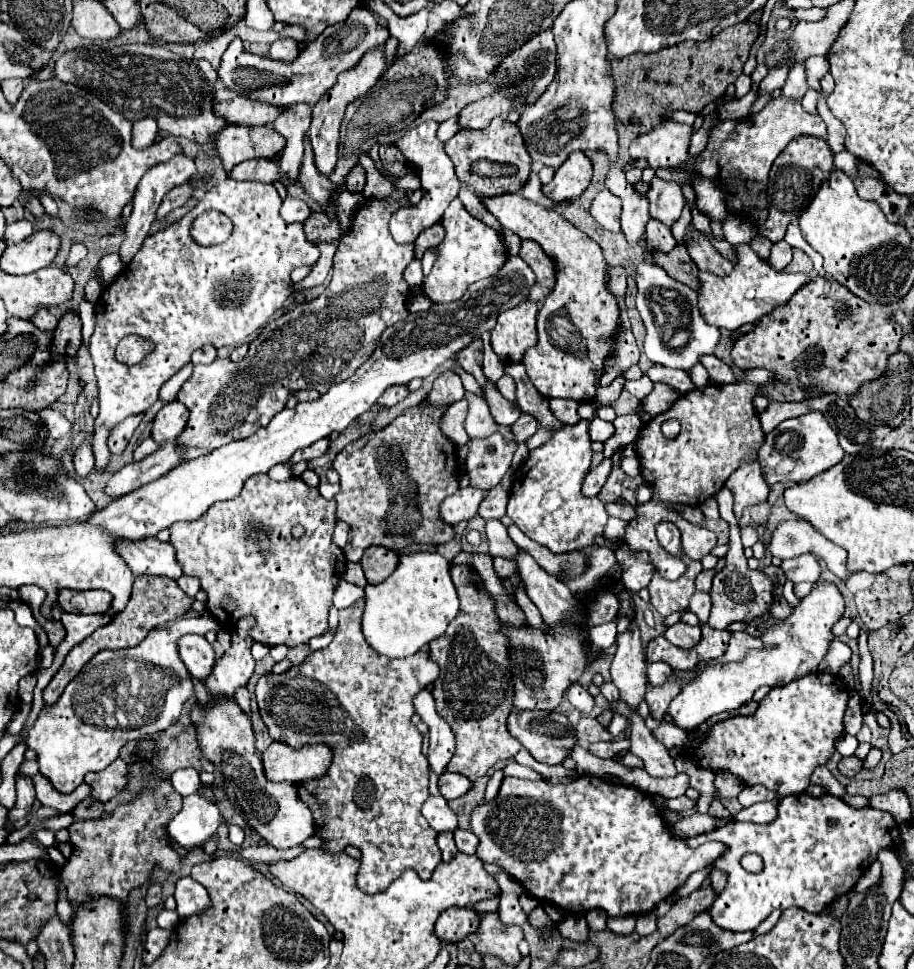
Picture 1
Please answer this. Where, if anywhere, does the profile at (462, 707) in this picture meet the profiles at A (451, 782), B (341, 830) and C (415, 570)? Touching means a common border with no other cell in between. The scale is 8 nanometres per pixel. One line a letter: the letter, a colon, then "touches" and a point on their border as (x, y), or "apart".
A: touches (460, 773)
B: touches (437, 664)
C: touches (459, 604)

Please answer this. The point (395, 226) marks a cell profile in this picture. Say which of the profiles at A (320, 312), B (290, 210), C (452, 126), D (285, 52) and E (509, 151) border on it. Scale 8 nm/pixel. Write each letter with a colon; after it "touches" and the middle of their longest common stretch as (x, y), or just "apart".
A: touches (390, 230)
B: apart
C: touches (437, 135)
D: apart
E: touches (453, 164)

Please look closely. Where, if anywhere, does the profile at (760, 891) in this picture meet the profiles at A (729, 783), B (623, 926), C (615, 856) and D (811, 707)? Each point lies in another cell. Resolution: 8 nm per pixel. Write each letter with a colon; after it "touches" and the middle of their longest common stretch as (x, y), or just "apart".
A: apart
B: apart
C: touches (705, 843)
D: touches (792, 794)

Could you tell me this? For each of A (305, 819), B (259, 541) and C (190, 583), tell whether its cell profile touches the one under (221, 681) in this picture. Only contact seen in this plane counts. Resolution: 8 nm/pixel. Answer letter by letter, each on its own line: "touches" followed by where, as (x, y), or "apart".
A: touches (220, 700)
B: touches (251, 625)
C: apart

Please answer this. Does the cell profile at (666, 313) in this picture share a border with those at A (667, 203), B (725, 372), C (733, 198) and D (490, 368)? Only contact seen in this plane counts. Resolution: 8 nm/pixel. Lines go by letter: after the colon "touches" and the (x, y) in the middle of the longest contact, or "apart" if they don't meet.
A: apart
B: touches (703, 355)
C: apart
D: apart

